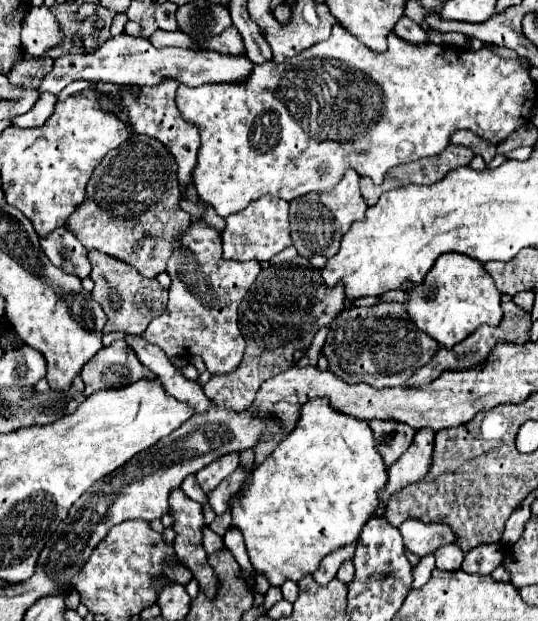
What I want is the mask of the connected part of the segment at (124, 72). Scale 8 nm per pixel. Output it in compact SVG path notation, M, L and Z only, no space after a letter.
M120 34L104 42L94 54L64 54L56 58L56 64L48 76L44 76L44 84L40 86L40 94L60 94L70 82L76 80L92 80L92 82L116 82L116 84L140 84L140 86L156 86L166 78L178 80L180 84L188 86L202 86L202 84L240 84L244 82L254 64L248 56L228 56L218 54L214 50L184 50L184 48L154 48L148 40Z

